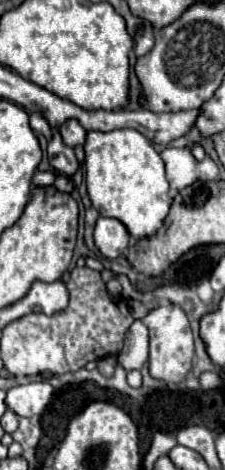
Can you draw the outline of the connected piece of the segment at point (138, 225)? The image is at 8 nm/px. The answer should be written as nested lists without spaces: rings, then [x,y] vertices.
[[[88,130],[84,152],[88,194],[100,216],[118,218],[134,238],[156,234],[170,210],[172,198],[168,194],[164,162],[152,142],[138,130]]]

